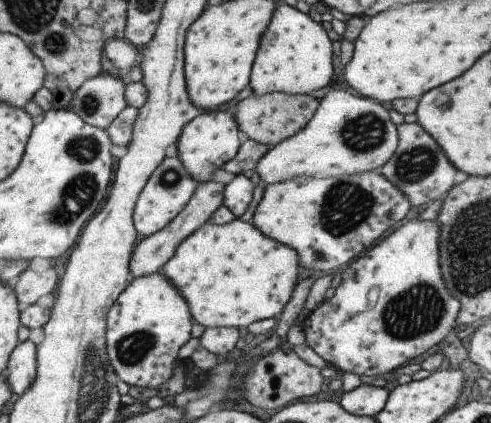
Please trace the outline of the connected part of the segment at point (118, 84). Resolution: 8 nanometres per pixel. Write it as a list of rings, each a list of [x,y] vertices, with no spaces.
[[[102,72],[78,90],[72,109],[90,125],[108,130],[130,106],[125,98],[127,84],[127,78]]]

